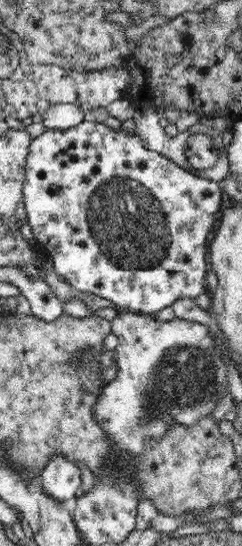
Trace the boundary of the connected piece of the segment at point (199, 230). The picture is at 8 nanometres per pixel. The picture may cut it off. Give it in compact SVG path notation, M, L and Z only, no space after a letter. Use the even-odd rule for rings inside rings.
M84 121L79 123L79 126L73 126L65 131L49 129L41 136L32 138L24 169L24 190L20 208L31 226L36 248L43 256L53 259L55 273L63 276L77 292L95 294L121 308L128 308L129 312L154 316L162 308L172 306L176 300L185 297L194 299L206 291L207 260L203 258L207 256L207 234L215 230L215 226L218 227L221 216L221 212L217 212L223 202L223 192L219 190L219 185L215 184L214 179L192 174L159 152L147 149L137 131L128 134L123 129L113 130L104 123Z

